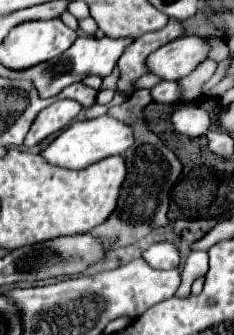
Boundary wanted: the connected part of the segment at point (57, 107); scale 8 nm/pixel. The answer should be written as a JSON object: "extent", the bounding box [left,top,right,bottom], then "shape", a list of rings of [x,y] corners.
{"extent":[25,100,81,148],"shape":[[[59,100],[49,108],[41,110],[41,114],[35,118],[25,138],[25,146],[33,148],[39,142],[43,142],[47,136],[63,130],[79,114],[79,110],[81,110],[81,104],[75,100]]]}

